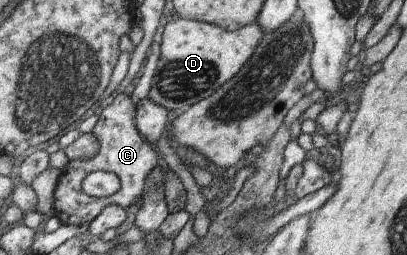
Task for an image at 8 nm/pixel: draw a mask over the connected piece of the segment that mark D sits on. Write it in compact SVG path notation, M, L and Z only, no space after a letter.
M176 17L170 21L163 33L160 45L161 56L151 82L149 98L167 110L184 112L194 103L212 96L227 80L252 58L263 30L254 21L235 31L219 26Z

